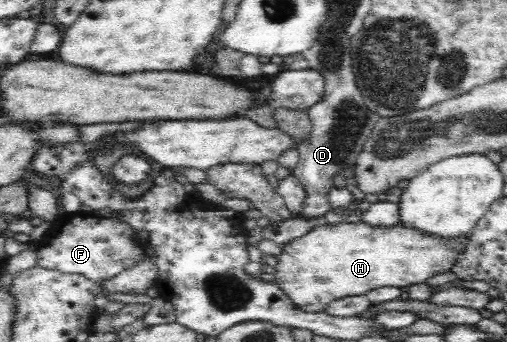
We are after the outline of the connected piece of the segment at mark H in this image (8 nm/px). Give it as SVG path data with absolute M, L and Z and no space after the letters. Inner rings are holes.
M360 221L359 223L343 222L318 226L304 234L302 238L282 246L282 252L276 256L278 263L274 283L286 291L286 295L297 304L302 312L323 312L331 302L347 296L365 295L369 290L382 288L382 286L412 286L412 284L424 284L434 276L440 276L444 272L450 272L458 262L460 256L466 250L468 244L466 237L442 237L416 229L397 222L389 227L374 227Z

